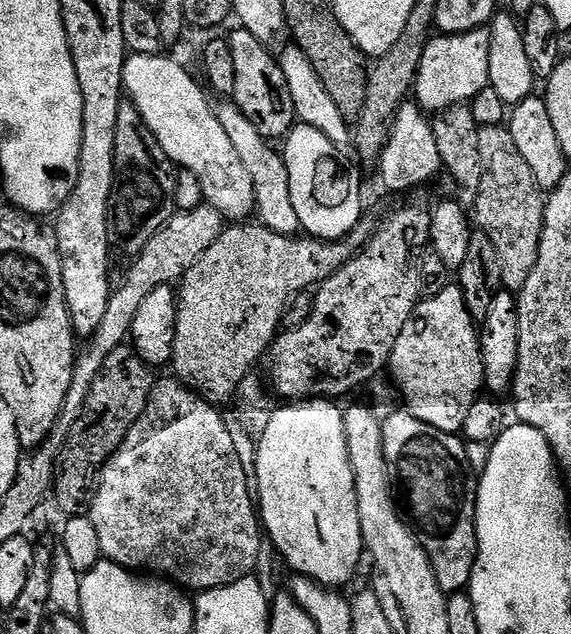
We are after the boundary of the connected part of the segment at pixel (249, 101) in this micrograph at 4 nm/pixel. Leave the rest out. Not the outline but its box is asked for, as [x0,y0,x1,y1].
[227,28,297,139]

